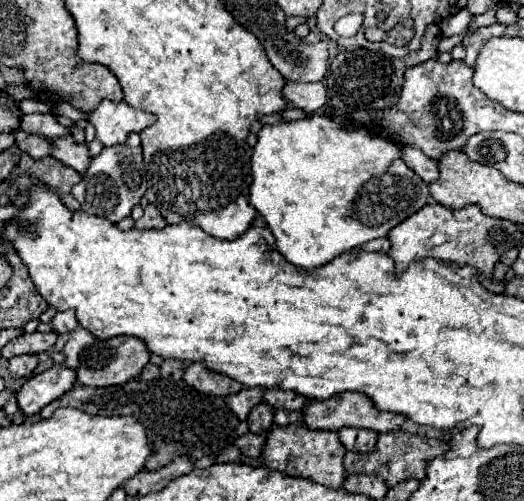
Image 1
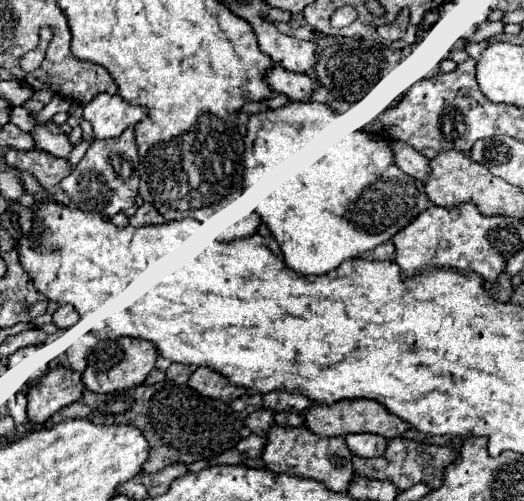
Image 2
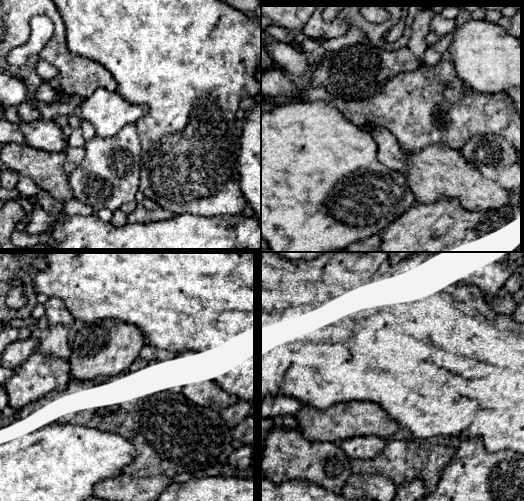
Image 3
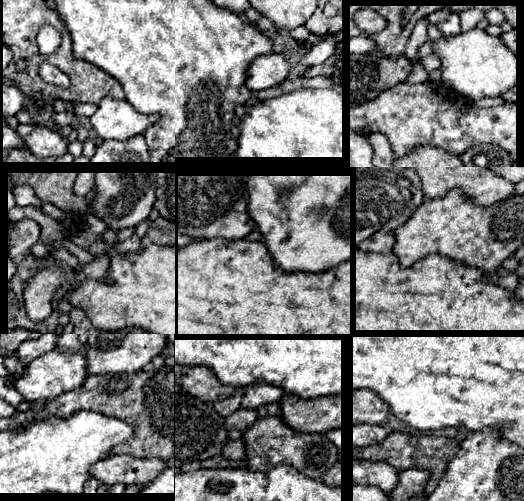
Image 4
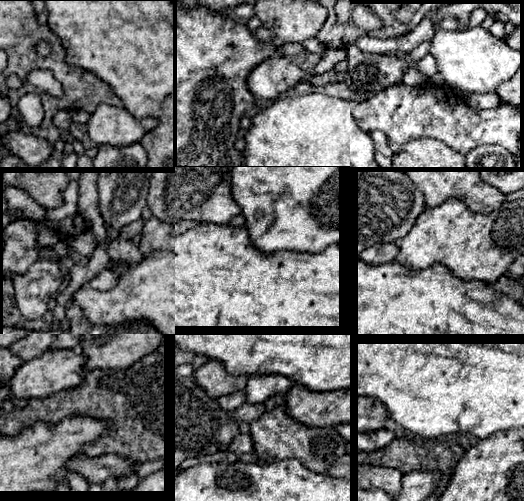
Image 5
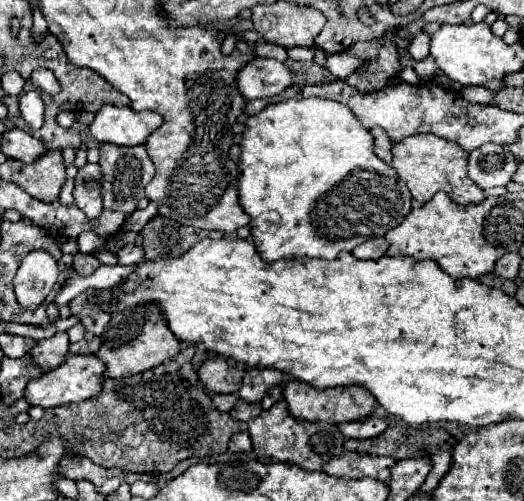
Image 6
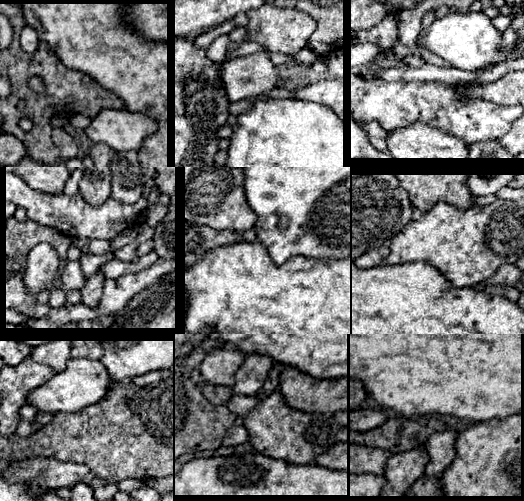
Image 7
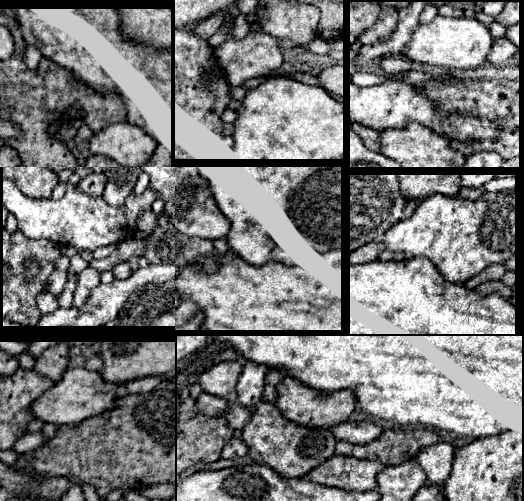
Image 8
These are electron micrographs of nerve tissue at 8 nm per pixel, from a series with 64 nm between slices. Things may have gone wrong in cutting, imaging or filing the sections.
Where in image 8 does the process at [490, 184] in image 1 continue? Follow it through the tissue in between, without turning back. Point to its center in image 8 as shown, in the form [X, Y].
[428, 160]

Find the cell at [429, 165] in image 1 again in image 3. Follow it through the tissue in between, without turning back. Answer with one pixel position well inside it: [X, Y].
[394, 156]

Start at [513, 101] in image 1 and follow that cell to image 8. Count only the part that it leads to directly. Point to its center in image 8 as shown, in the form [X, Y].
[449, 43]

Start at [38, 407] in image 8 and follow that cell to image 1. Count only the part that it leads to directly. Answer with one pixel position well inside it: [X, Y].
[38, 391]

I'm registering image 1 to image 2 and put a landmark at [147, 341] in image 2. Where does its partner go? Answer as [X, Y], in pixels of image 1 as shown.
[142, 336]

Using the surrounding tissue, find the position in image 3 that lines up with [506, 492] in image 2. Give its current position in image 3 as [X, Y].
[500, 490]

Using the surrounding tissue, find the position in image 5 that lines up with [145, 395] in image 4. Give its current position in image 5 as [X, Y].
[135, 394]

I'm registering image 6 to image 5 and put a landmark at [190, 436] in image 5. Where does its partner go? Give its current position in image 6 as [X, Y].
[190, 435]

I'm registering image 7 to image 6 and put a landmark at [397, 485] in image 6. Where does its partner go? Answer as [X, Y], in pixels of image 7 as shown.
[393, 480]

